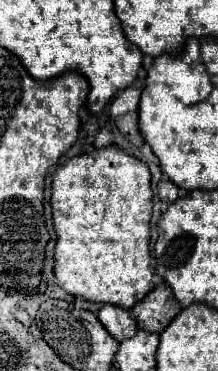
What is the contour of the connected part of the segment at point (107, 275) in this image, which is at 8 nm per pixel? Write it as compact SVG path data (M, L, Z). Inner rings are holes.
M105 146L105 148L96 148L93 152L82 154L75 156L67 161L67 164L63 164L55 170L55 174L53 174L53 182L51 182L51 210L53 210L53 228L55 228L55 234L57 234L57 242L55 242L55 264L53 264L53 274L55 274L55 278L57 278L57 284L65 290L65 292L69 292L69 294L73 294L73 296L81 296L81 298L85 298L85 300L93 300L93 302L99 302L99 304L113 304L113 306L121 306L121 308L131 308L135 302L139 302L151 288L153 288L153 282L151 282L151 278L153 278L154 272L151 270L151 254L149 249L149 242L151 238L151 230L149 230L149 220L151 220L152 210L153 210L153 202L151 202L151 198L153 198L153 192L151 192L151 174L149 174L149 168L147 168L147 164L143 164L141 160L137 160L137 158L129 158L123 150L119 150L117 146Z

